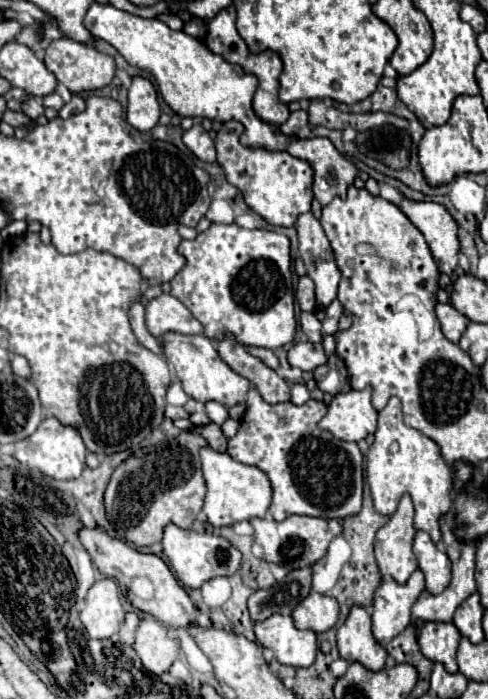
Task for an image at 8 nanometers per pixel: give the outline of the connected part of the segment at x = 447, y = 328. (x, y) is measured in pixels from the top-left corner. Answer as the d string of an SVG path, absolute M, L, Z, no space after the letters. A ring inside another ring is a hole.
M438 302L434 310L436 310L436 316L440 320L444 336L452 342L458 342L462 336L462 330L466 330L466 326L468 326L468 318L464 314L460 314L452 304Z

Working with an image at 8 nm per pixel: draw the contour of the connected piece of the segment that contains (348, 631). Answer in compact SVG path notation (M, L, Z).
M352 606L346 622L336 634L340 656L348 662L362 662L370 670L382 670L388 658L384 646L372 634L372 618L364 606Z

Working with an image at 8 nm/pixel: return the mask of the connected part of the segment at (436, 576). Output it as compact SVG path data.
M416 532L414 538L414 554L418 558L418 568L426 576L426 590L432 594L440 594L452 578L452 562L450 558L438 550L438 546L430 540L430 534Z

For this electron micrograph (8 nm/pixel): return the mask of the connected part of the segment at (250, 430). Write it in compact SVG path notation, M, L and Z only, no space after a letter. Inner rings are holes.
M256 388L248 392L246 414L236 436L228 440L228 454L266 472L272 482L270 514L274 520L284 520L290 514L346 518L362 508L362 452L354 442L344 442L318 428L326 410L322 400L310 398L302 406L268 404Z

